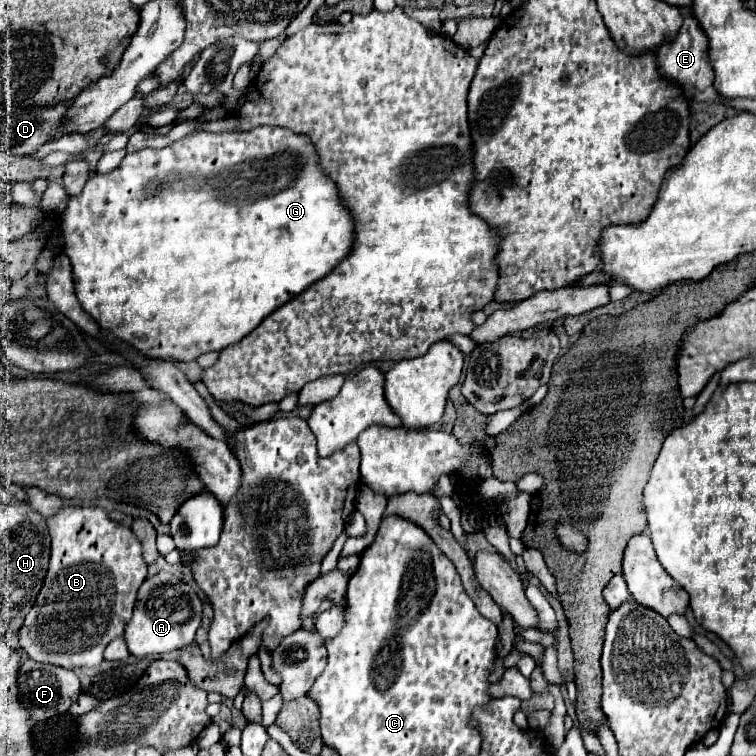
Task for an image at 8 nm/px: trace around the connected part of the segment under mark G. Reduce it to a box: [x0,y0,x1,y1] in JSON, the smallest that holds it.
[62,126,354,360]

